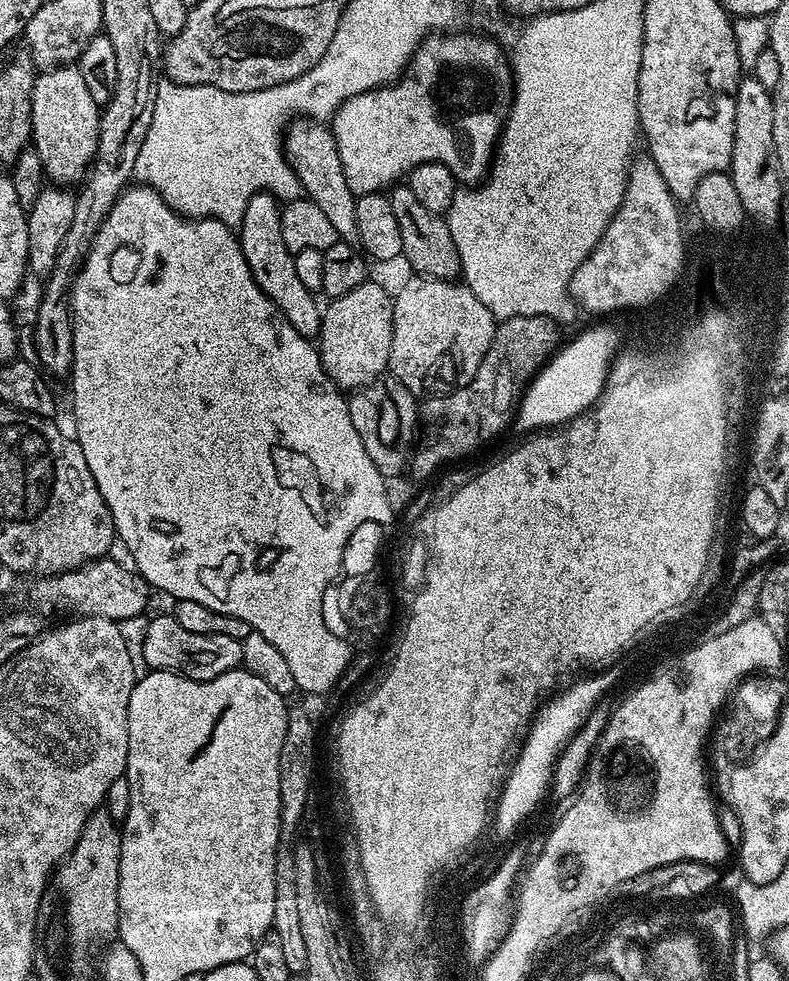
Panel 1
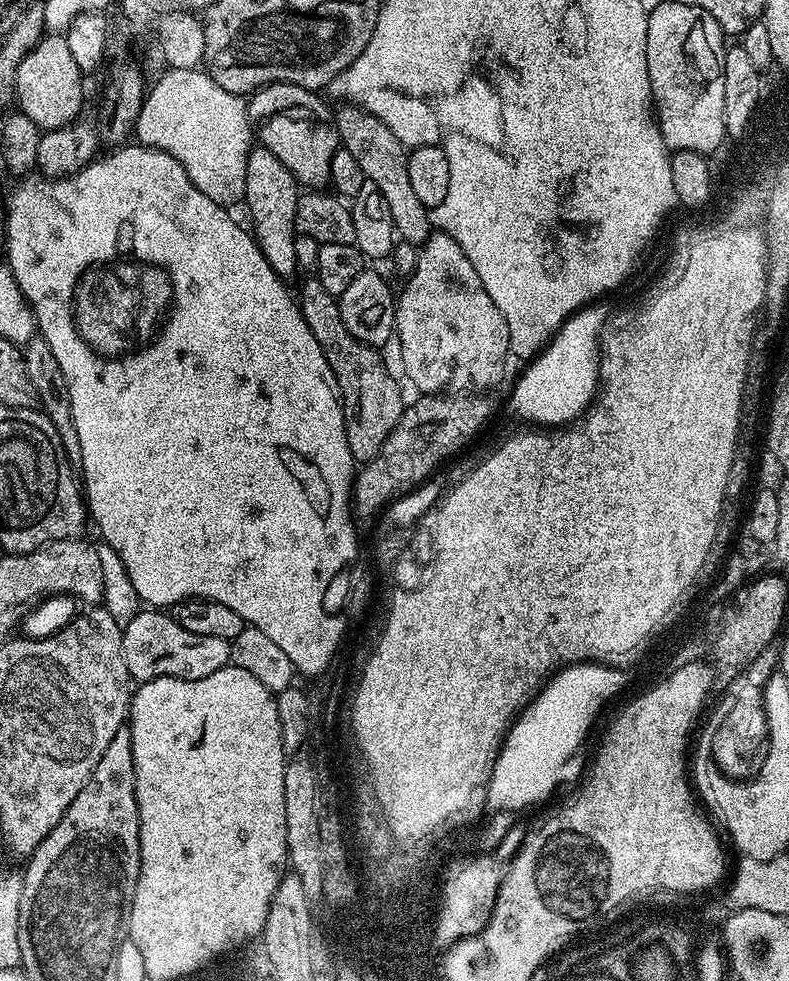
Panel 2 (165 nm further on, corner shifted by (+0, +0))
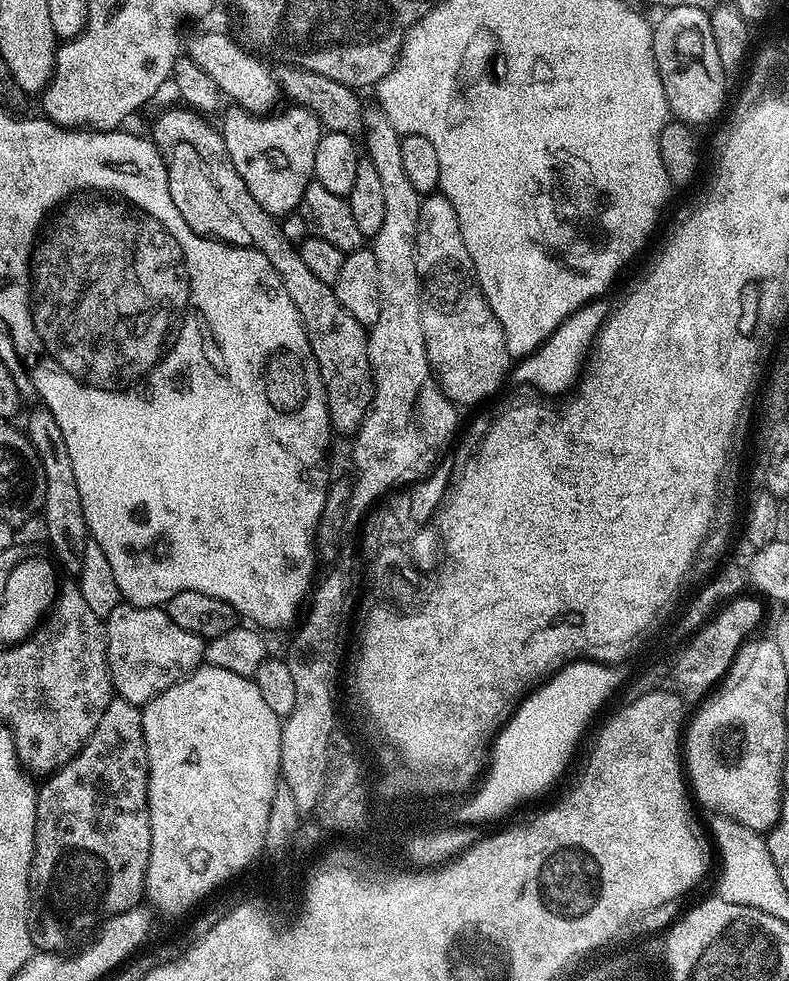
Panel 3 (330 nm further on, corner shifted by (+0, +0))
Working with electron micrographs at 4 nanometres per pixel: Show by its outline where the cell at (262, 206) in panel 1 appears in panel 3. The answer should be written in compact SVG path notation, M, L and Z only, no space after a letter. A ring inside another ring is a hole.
M235 106L229 109L224 124L219 125L220 135L226 142L230 162L234 162L234 170L242 182L246 182L246 190L250 190L254 202L272 216L283 218L297 211L306 186L314 180L314 154L322 135L319 118L299 106L275 114L253 114Z

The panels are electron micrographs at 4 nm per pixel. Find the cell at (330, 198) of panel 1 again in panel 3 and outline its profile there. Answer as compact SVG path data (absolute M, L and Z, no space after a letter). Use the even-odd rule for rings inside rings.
M204 32L193 38L186 52L194 62L198 62L198 66L206 70L206 74L210 74L210 78L214 78L216 87L227 99L228 96L232 99L235 107L253 114L271 113L277 107L275 104L282 100L277 73L271 72L267 68L269 65L259 55L246 50L243 43L233 40L224 32Z

